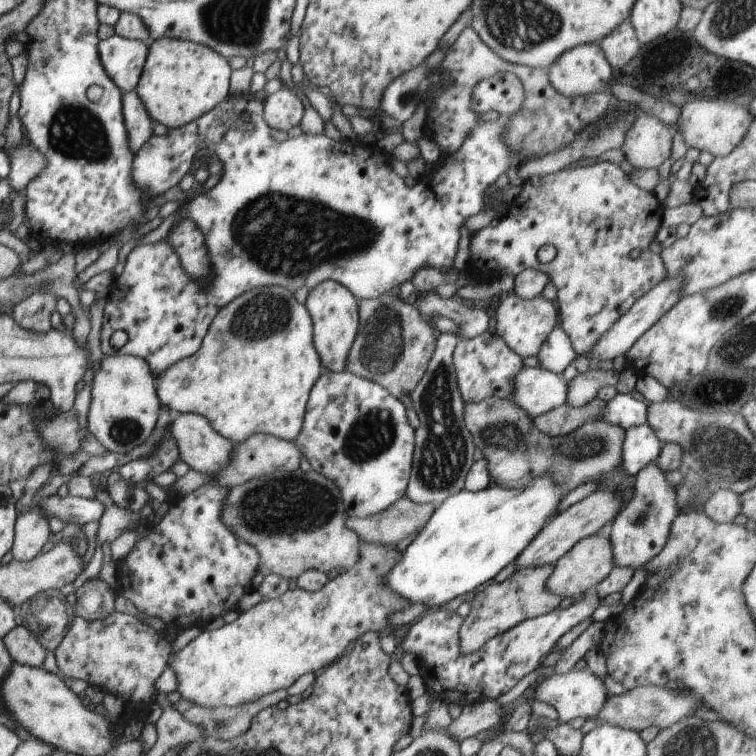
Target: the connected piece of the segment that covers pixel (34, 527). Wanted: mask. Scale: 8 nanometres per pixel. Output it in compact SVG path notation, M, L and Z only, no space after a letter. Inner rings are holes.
M38 510L20 514L17 520L17 537L11 549L14 560L31 561L36 558L50 539L48 519Z

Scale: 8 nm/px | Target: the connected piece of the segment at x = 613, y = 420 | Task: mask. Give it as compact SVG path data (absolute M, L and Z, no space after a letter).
M617 393L612 400L606 402L602 411L602 420L624 430L632 426L642 426L648 422L648 406L634 399L630 393Z

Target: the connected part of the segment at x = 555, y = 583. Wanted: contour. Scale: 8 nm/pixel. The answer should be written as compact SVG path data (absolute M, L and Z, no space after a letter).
M599 532L592 536L583 538L577 542L562 558L555 562L554 572L546 582L546 590L558 594L563 598L576 598L585 594L587 591L594 591L595 586L602 580L608 578L608 575L614 570L614 554L612 546L606 532Z

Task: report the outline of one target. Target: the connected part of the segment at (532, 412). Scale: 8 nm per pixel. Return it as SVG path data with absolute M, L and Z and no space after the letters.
M523 367L514 378L514 396L510 398L518 408L521 408L530 418L535 419L541 414L546 414L552 409L566 403L568 385L563 377L540 367Z

